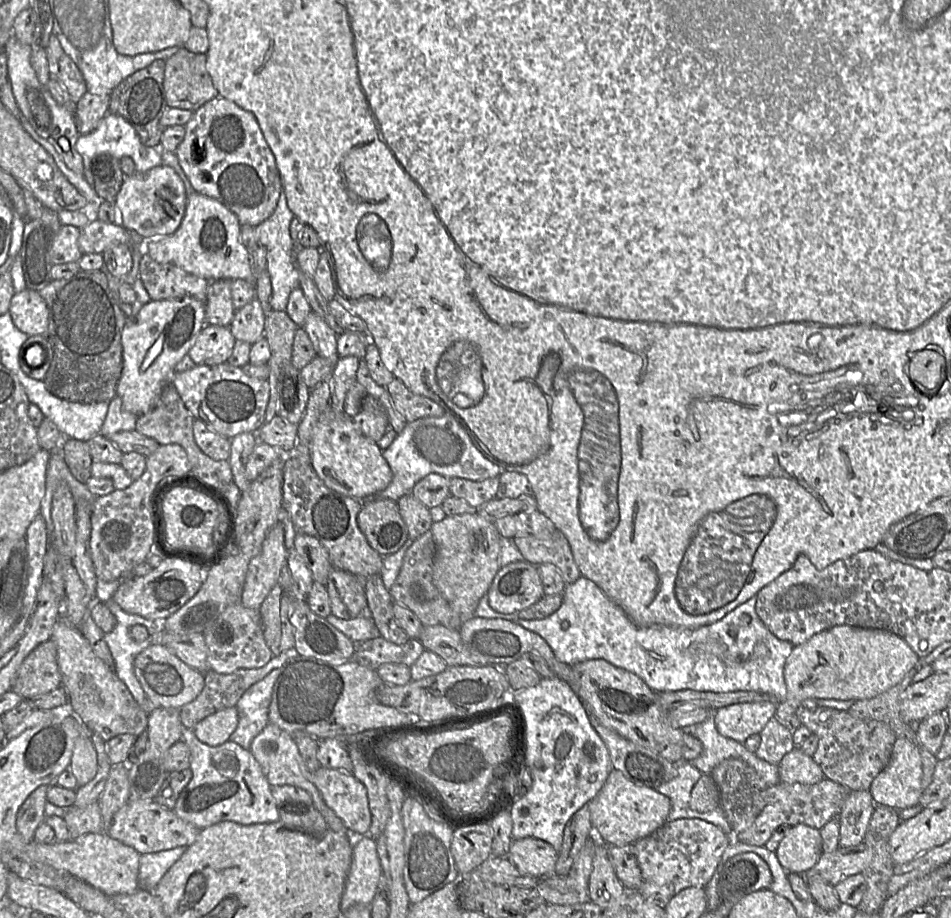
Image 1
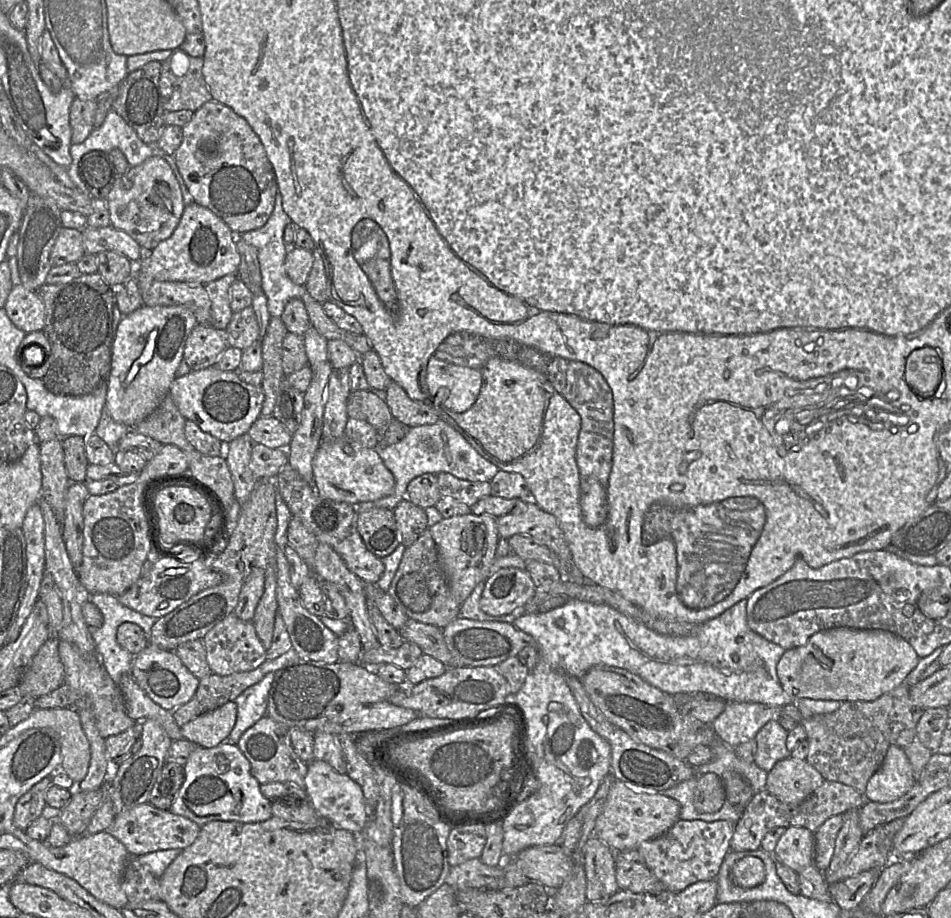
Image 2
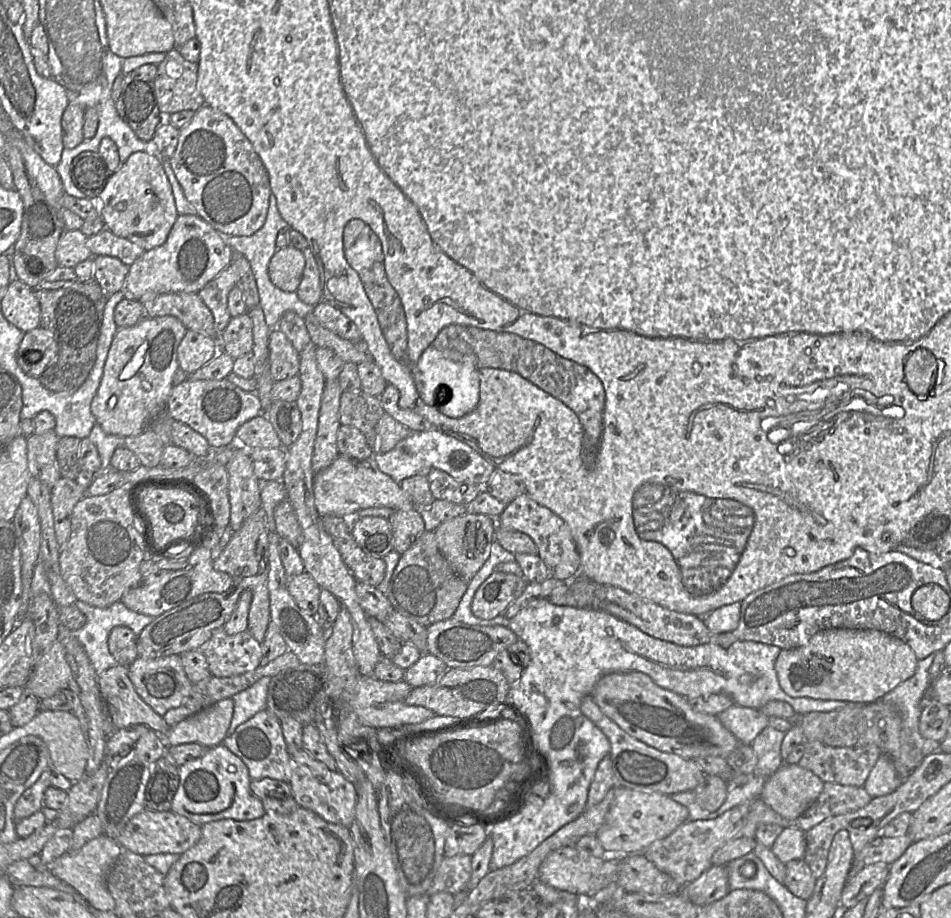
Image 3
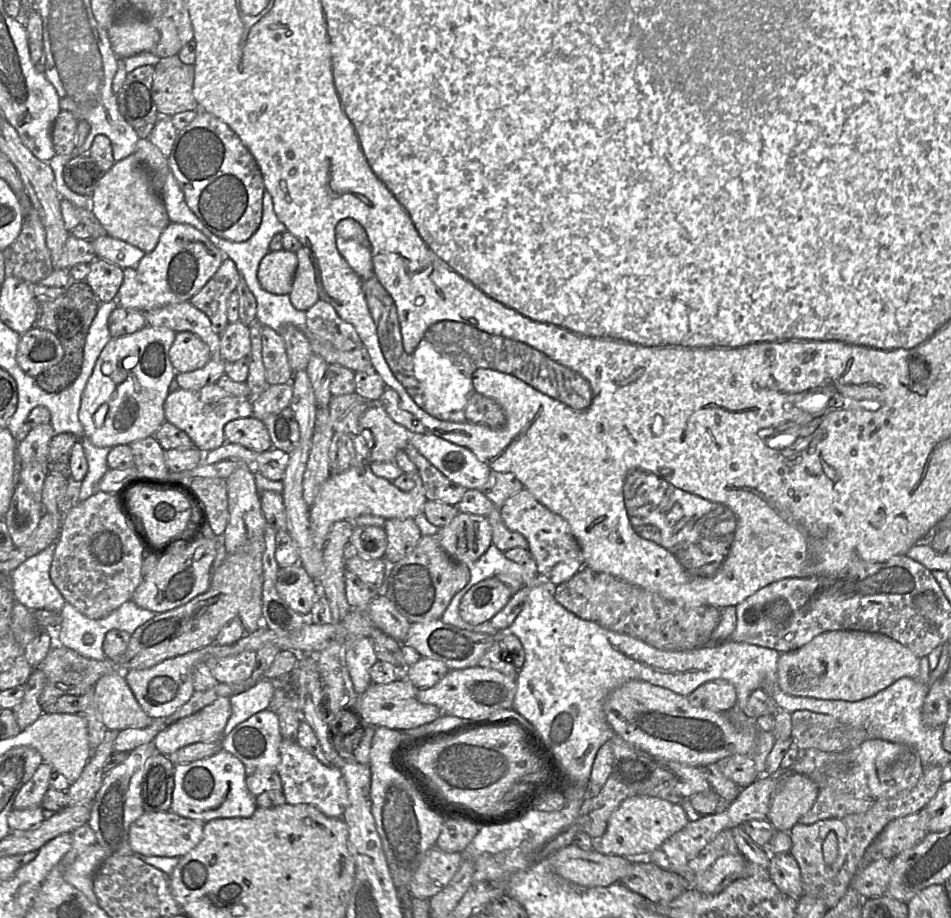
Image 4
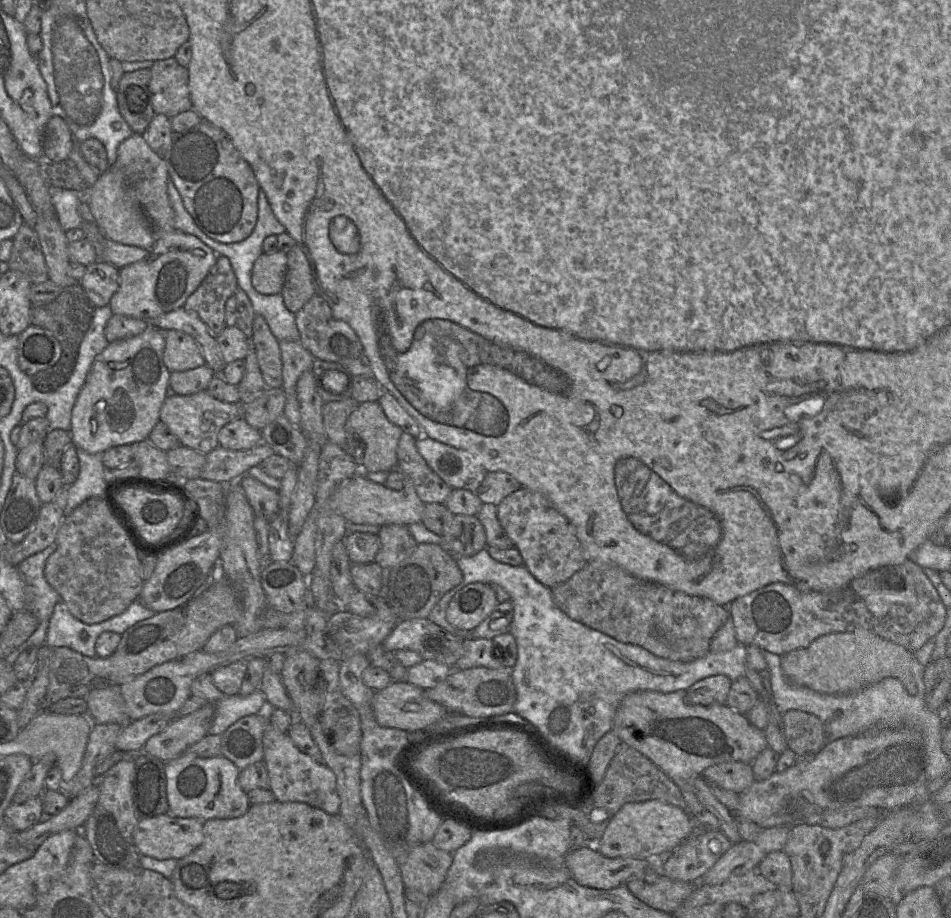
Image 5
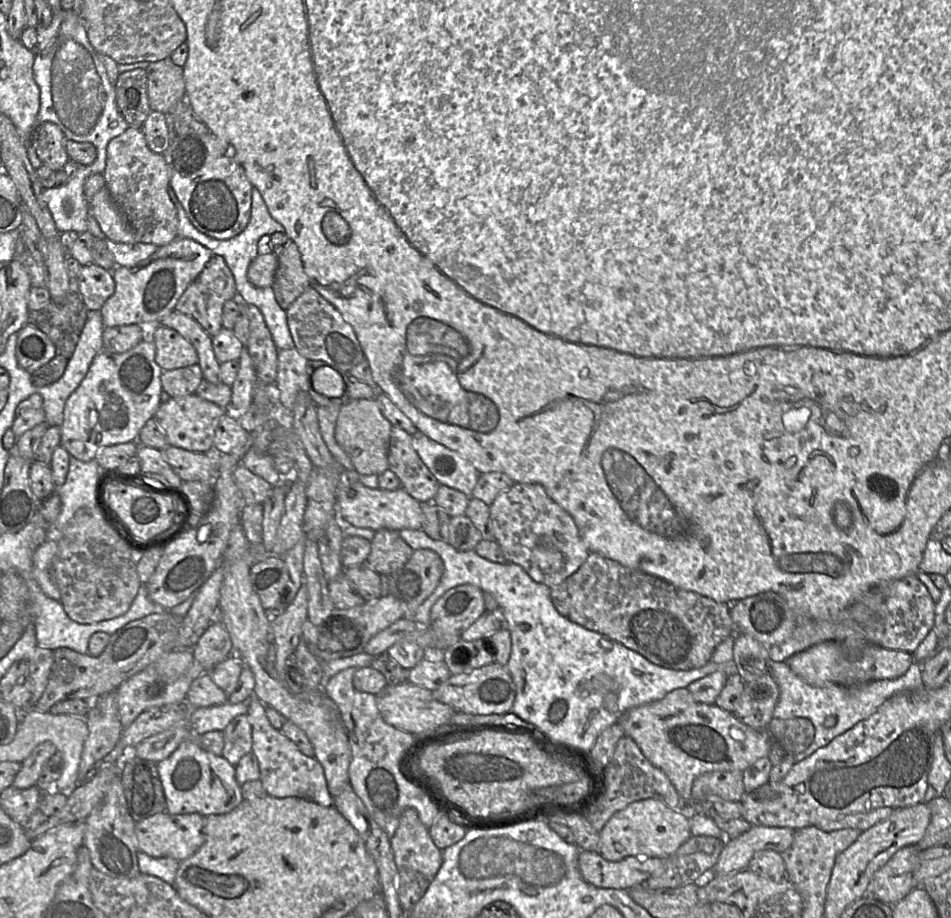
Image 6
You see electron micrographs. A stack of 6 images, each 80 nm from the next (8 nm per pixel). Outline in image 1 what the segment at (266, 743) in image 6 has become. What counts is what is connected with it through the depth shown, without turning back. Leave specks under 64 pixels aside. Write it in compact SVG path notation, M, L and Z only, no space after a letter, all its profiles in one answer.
M320 767L313 773L313 776L314 784L324 802L343 821L353 837L366 836L371 825L371 813L366 787L352 773L341 772L337 769Z

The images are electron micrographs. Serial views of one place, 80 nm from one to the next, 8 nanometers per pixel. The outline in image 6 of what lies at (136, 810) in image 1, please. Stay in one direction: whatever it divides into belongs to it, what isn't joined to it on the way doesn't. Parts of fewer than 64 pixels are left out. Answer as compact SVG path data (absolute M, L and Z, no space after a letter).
M158 813L135 824L134 834L139 851L154 858L173 858L179 862L195 854L204 843L203 816Z

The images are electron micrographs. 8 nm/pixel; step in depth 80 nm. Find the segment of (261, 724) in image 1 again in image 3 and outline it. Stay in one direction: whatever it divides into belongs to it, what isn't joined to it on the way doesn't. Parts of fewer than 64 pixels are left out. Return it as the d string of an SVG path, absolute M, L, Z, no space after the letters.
M263 677L248 689L231 698L234 713L226 736L231 736L238 726L251 719L255 714L267 709L267 694L271 677Z

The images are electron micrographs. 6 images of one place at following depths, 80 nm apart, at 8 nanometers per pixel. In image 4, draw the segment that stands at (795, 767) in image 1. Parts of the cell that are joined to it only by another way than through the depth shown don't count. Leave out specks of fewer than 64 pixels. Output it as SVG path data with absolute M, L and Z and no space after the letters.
M787 773L779 779L768 820L776 831L788 832L815 802L820 786L808 775Z

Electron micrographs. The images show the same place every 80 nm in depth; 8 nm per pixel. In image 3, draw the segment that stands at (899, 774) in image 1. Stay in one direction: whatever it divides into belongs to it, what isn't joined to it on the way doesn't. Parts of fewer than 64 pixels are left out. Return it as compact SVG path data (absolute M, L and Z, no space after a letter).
M882 754L871 770L864 788L873 798L893 792L902 781L893 760L887 754Z

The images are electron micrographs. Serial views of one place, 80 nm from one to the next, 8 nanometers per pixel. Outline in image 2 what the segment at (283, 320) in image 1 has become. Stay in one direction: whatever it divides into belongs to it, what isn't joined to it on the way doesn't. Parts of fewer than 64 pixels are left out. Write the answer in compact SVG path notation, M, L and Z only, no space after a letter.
M271 317L266 333L262 339L262 368L261 388L264 401L261 415L272 416L276 403L278 388L284 378L282 368L281 347L288 331L280 317Z

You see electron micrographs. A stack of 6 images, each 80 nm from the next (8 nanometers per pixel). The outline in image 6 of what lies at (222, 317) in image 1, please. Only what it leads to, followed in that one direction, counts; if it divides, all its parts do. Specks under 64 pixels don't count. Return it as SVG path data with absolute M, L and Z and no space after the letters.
M212 255L200 274L181 295L174 310L195 319L211 337L214 337L222 329L224 303L236 297L235 280L225 259Z

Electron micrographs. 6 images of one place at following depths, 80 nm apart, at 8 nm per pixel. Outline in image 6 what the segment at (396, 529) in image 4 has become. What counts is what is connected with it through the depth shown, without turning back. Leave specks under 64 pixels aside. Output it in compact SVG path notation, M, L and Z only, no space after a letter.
M380 529L371 540L365 564L379 575L394 573L411 557L413 549L401 538L399 531Z

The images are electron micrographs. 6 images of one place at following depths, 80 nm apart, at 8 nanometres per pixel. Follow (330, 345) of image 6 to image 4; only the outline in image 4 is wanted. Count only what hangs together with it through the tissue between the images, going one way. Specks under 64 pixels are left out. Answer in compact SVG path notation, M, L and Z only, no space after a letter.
M319 299L305 313L306 330L336 349L351 351L363 346L353 325L341 319L328 302Z

